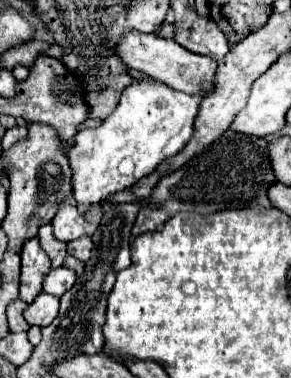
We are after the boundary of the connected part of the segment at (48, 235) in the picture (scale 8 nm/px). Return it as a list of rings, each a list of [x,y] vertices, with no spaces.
[[[42,225],[40,231],[38,231],[38,239],[40,239],[40,245],[42,249],[48,253],[48,257],[52,259],[52,269],[56,267],[62,267],[64,259],[66,259],[66,243],[58,241],[54,235],[52,235],[52,225]]]

